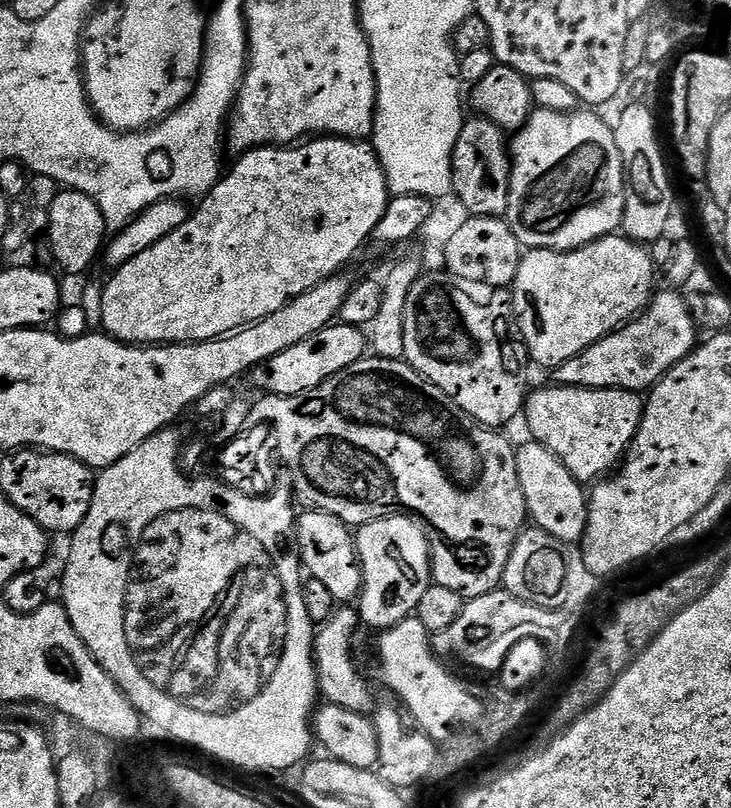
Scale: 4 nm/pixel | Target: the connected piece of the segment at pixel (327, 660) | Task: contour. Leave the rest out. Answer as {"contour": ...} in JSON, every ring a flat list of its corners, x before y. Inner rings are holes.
{"contour":[[340,606,336,613,324,624,324,629,314,636,314,651,316,654,316,677,320,680,320,693,323,699,334,706,342,706,346,710,371,713,373,685,364,681,362,673,356,669,352,661,352,631,361,627,362,621,357,609,352,606]]}

